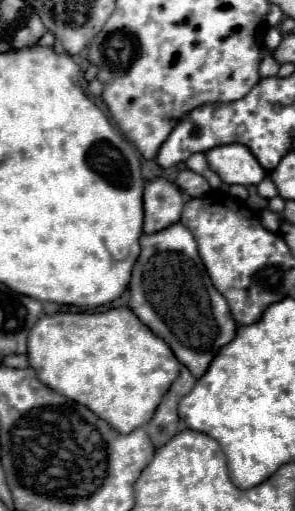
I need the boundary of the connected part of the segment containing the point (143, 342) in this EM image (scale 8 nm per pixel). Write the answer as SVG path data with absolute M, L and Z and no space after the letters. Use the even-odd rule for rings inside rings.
M110 308L106 312L94 312L94 314L90 314L90 312L56 312L56 314L50 314L50 316L42 316L34 324L32 332L28 334L28 354L26 356L28 356L30 366L36 370L40 382L48 384L48 388L52 388L54 392L68 396L70 400L76 400L78 404L84 404L86 408L96 412L96 416L100 416L102 420L108 420L108 424L112 424L112 428L116 428L120 434L128 434L128 432L140 428L142 424L146 424L152 418L156 406L160 404L164 392L168 392L168 384L180 374L180 362L176 360L170 346L160 336L156 336L146 324L142 324L142 320L130 308Z

